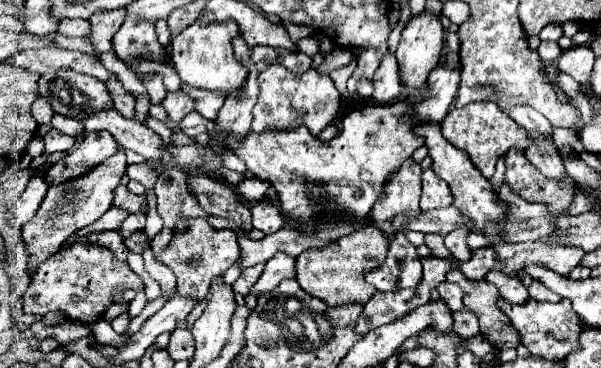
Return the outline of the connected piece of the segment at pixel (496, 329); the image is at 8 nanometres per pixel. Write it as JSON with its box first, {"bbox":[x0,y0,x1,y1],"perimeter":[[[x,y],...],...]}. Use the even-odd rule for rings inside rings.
{"bbox":[446,270,520,348],"perimeter":[[[450,270],[446,274],[448,282],[458,284],[464,290],[464,308],[474,312],[480,320],[480,332],[496,346],[496,348],[516,348],[520,346],[518,332],[510,328],[508,316],[500,312],[496,306],[498,288],[486,280],[470,280],[462,276],[460,270]]]}

